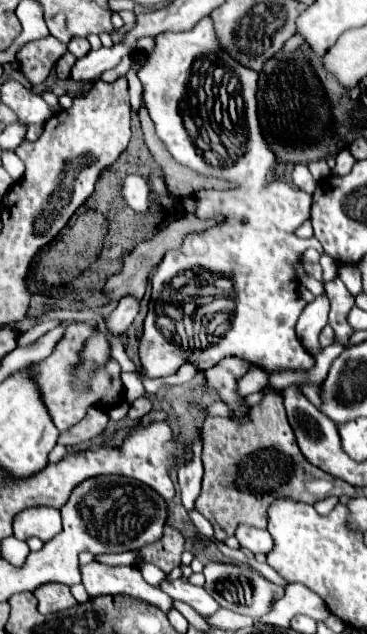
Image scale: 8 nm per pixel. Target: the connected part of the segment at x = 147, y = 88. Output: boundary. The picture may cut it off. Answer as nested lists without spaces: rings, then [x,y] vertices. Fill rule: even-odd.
[[[204,17],[190,29],[188,33],[160,33],[156,35],[156,45],[154,51],[148,55],[148,63],[138,71],[138,79],[142,81],[144,87],[144,103],[146,109],[156,125],[156,133],[160,141],[166,145],[170,155],[180,163],[186,165],[188,169],[206,175],[206,177],[218,177],[224,181],[234,183],[234,189],[200,189],[194,193],[196,199],[196,217],[200,219],[214,219],[216,215],[222,217],[218,225],[212,225],[206,229],[206,233],[190,233],[186,241],[178,247],[172,249],[170,253],[164,255],[160,265],[156,267],[152,275],[152,301],[148,307],[148,315],[144,319],[144,333],[140,337],[140,371],[134,373],[124,373],[122,383],[126,389],[126,399],[134,401],[144,393],[142,379],[148,377],[168,377],[176,373],[176,369],[182,363],[196,363],[200,371],[210,369],[216,365],[220,359],[228,355],[242,357],[246,361],[252,361],[260,365],[262,369],[310,369],[314,365],[314,357],[304,351],[300,339],[296,337],[296,321],[306,305],[302,297],[298,297],[298,281],[296,273],[292,269],[292,263],[302,259],[302,253],[310,247],[318,249],[324,253],[320,241],[316,239],[298,239],[294,237],[294,229],[300,227],[308,219],[310,211],[310,201],[312,197],[288,183],[276,183],[268,181],[268,171],[276,163],[274,151],[270,151],[270,145],[262,133],[260,121],[258,121],[258,101],[256,101],[256,91],[258,91],[258,73],[246,67],[240,67],[238,61],[234,61],[230,55],[226,59],[226,53],[220,49],[216,37],[212,35],[214,27],[210,17]],[[194,267],[202,267],[210,273],[216,273],[220,277],[228,277],[234,283],[234,293],[236,293],[236,307],[230,317],[230,329],[222,333],[222,339],[208,339],[208,347],[194,347],[192,355],[186,355],[184,347],[184,337],[178,335],[176,323],[166,323],[164,327],[160,319],[156,317],[156,303],[160,301],[162,285],[168,285],[176,275],[190,271]]]

